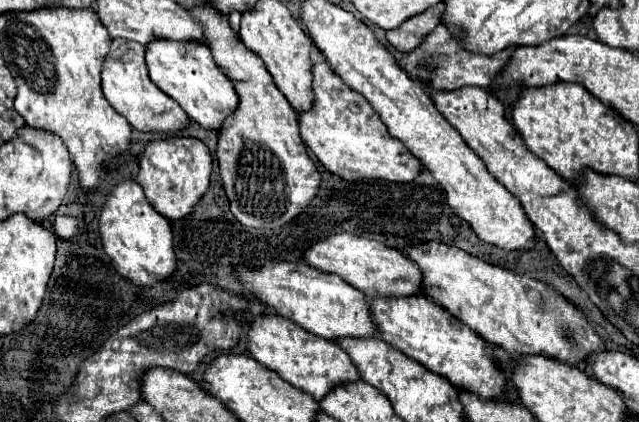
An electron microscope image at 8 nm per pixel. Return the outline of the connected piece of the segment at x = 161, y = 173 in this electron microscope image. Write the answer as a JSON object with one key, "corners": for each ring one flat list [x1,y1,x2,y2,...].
{"corners":[[170,136,166,140,146,144,140,156,140,172,136,176,136,182,144,188,148,202,162,216,170,220,180,220,186,214,190,214,194,204,208,190,210,172,212,172,212,156,202,140,192,136]]}

